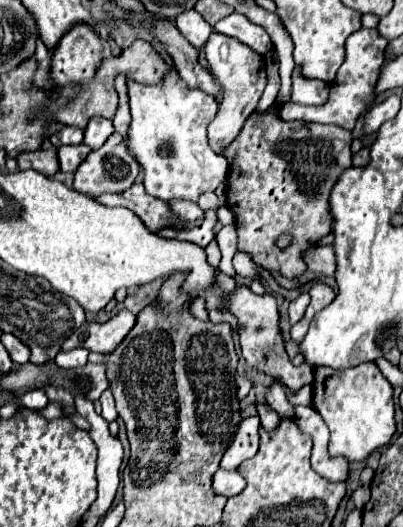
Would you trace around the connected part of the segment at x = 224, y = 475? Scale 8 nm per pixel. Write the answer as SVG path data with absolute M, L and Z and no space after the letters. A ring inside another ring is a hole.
M218 470L214 474L214 490L216 494L222 494L226 498L240 494L246 488L246 480L240 476L238 470Z

